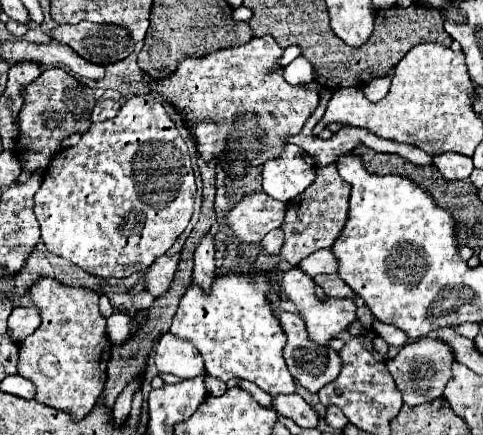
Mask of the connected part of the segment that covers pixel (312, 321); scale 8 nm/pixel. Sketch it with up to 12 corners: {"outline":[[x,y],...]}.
{"outline":[[299,266],[279,284],[319,346],[357,320],[351,298],[319,298]]}

